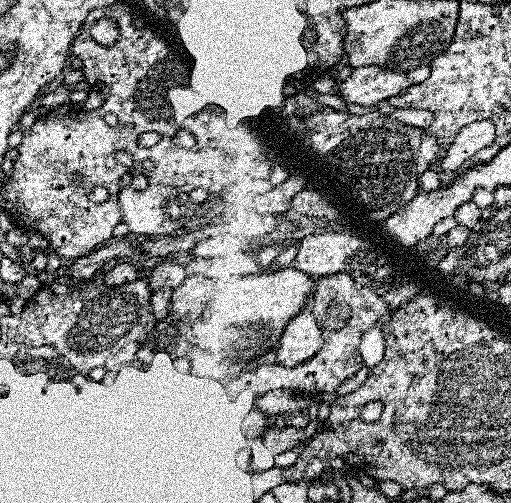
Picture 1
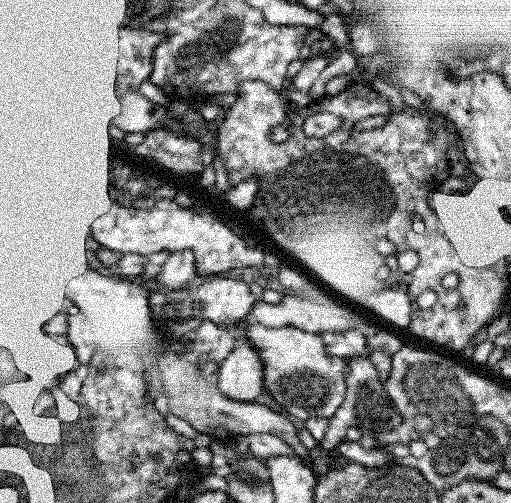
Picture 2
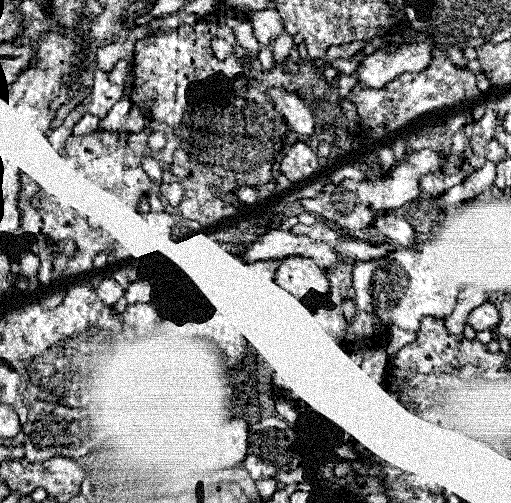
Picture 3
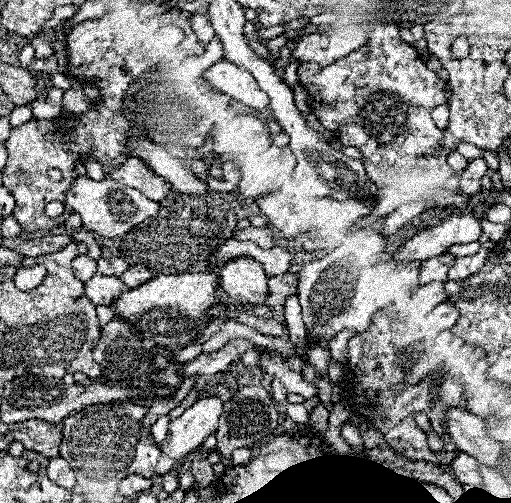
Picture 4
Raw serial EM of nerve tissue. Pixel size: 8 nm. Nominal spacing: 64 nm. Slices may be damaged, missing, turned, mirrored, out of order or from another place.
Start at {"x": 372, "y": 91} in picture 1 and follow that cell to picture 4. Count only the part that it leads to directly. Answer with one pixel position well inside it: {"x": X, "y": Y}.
{"x": 324, "y": 48}

